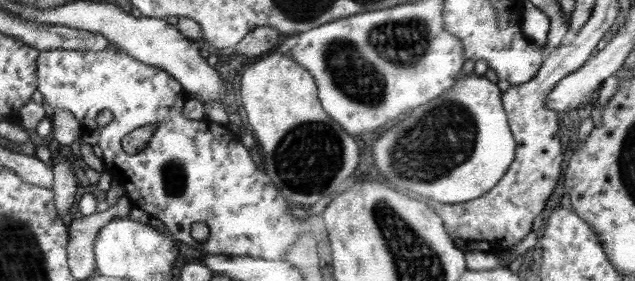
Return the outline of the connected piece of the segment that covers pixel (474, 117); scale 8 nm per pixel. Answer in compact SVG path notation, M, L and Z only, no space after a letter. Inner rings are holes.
M463 76L452 88L412 110L412 113L380 133L372 143L372 159L376 169L386 177L394 190L418 193L420 198L434 199L440 203L465 203L491 191L508 171L515 159L515 138L510 130L507 115L502 105L502 92L497 83L485 76Z

